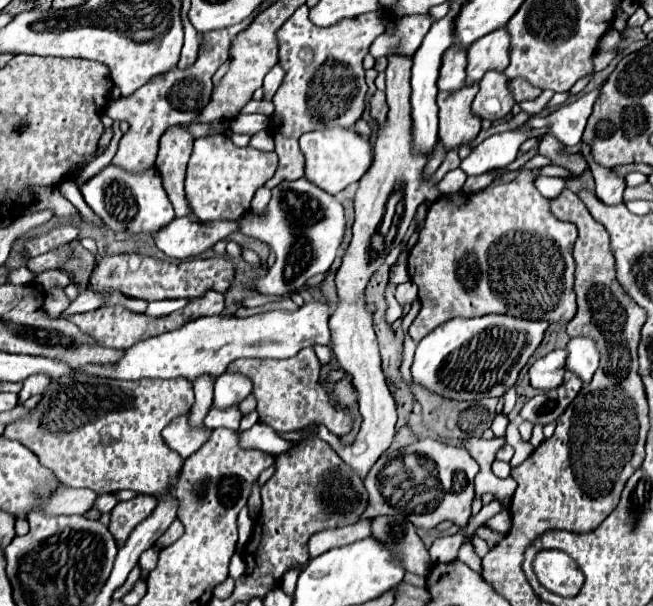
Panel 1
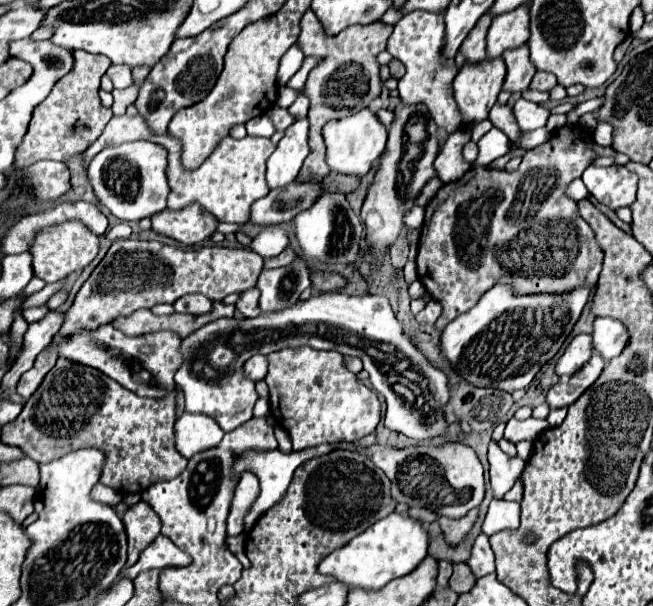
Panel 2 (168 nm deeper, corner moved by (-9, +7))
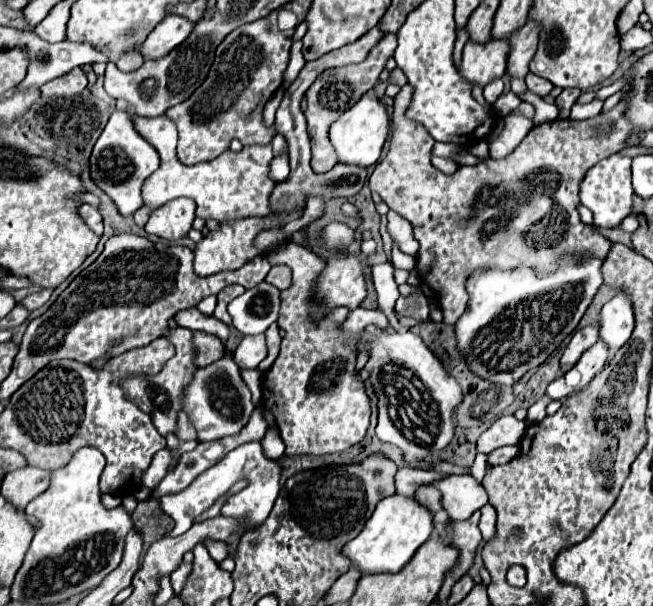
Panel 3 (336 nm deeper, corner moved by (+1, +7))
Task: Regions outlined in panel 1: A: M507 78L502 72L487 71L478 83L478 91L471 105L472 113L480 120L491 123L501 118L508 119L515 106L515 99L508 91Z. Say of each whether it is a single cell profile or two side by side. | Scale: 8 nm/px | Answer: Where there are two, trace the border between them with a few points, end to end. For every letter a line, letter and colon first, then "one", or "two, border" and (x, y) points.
A: one

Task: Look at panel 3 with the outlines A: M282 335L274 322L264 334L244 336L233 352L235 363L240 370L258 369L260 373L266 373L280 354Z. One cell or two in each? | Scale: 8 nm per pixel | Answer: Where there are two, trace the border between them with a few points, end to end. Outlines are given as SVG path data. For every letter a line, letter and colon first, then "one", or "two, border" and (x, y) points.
A: two, border (264, 334), (266, 352), (257, 368)

